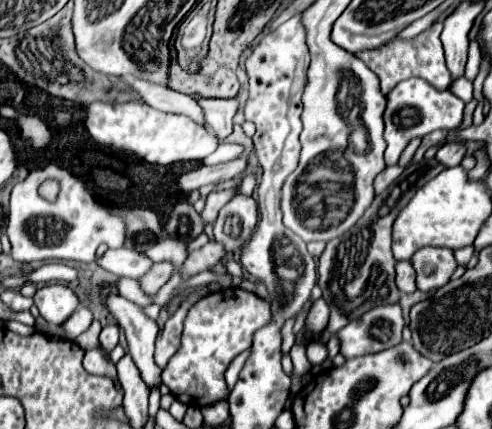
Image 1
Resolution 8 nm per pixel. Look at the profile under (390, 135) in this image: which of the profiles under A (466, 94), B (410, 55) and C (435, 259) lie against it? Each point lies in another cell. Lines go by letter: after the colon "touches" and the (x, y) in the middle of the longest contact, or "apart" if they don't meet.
A: touches (457, 96)
B: touches (419, 78)
C: apart

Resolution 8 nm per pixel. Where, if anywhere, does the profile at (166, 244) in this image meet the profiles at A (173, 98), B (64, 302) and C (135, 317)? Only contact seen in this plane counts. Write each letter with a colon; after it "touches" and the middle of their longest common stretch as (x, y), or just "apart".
A: apart
B: apart
C: apart

